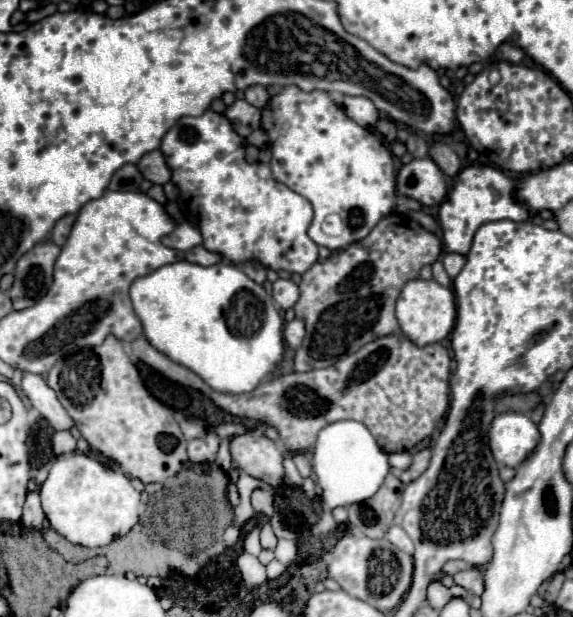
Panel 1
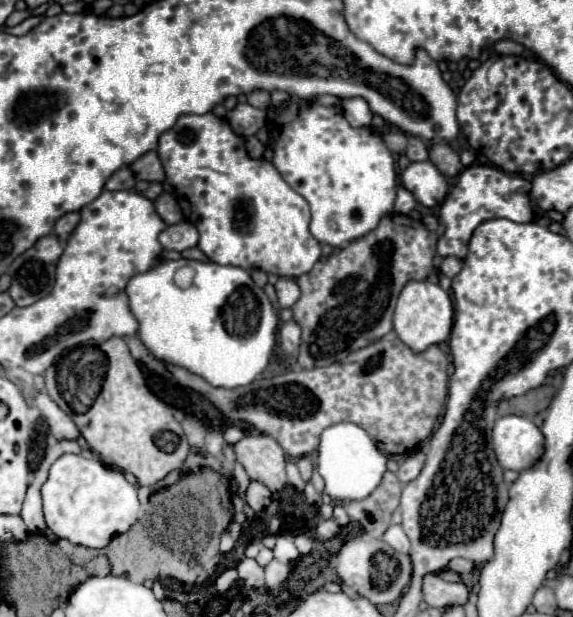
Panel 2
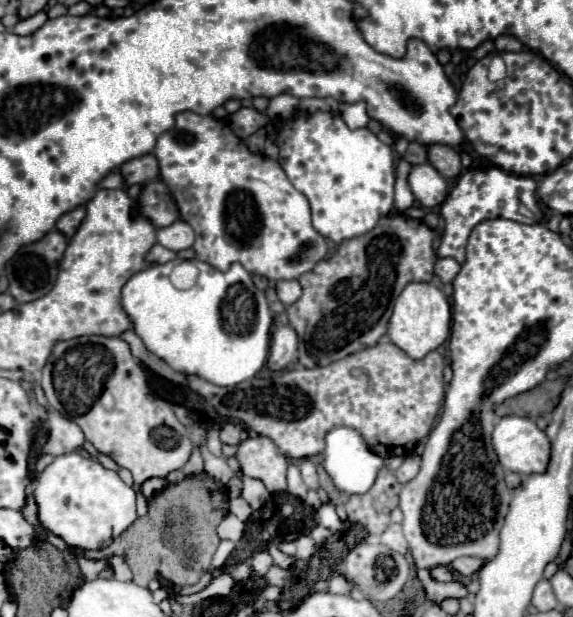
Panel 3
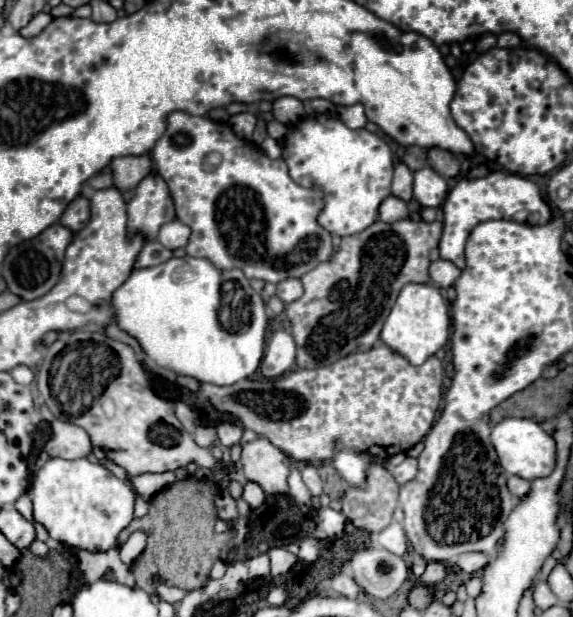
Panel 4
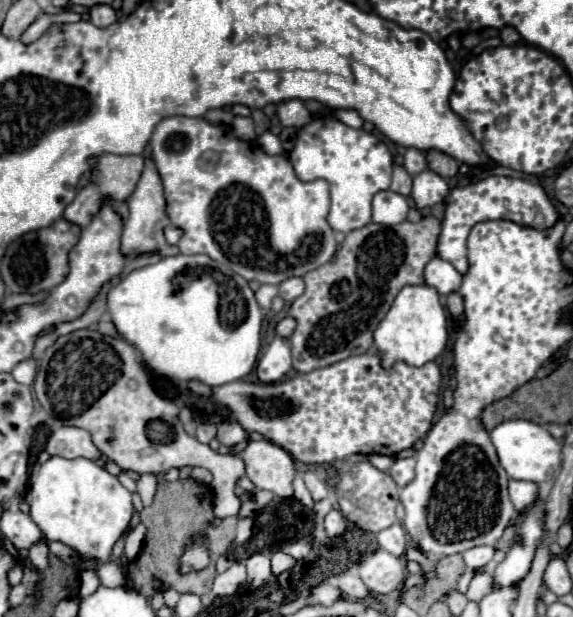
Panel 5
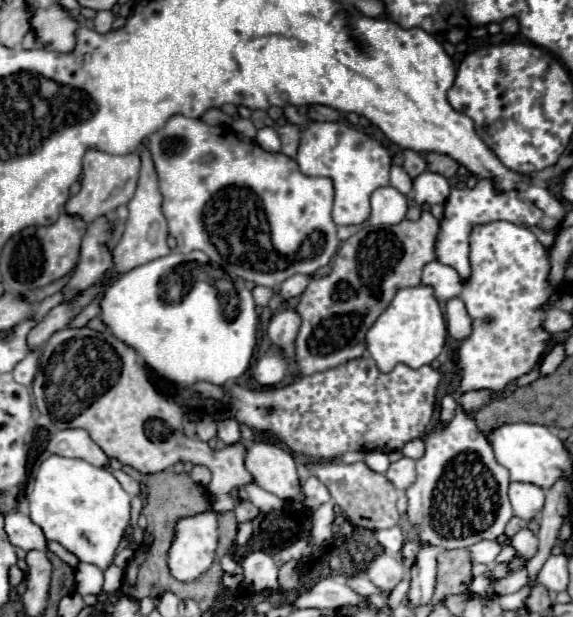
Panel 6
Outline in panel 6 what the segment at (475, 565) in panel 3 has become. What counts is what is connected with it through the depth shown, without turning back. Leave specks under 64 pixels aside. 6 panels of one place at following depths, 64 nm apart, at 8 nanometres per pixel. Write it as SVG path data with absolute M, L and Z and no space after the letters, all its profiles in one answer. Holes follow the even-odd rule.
M482 540L480 544L474 544L470 548L470 556L472 556L472 562L476 564L492 564L496 560L500 552L500 544L498 542L490 542L490 540Z

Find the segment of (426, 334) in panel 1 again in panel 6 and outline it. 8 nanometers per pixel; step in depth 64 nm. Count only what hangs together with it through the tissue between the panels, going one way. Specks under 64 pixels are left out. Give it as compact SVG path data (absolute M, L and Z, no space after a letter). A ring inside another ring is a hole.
M420 284L414 288L402 288L394 296L392 304L380 314L374 326L368 330L368 352L378 364L380 372L390 372L398 362L410 368L420 368L438 358L446 344L446 322L440 304L432 288Z

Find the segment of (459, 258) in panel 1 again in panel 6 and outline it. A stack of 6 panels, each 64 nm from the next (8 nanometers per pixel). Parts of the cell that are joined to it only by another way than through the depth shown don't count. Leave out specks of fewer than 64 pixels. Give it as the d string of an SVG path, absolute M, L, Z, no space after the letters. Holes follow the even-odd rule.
M438 260L424 266L422 284L432 286L438 300L450 300L454 296L460 296L462 292L462 278L458 276L458 272Z

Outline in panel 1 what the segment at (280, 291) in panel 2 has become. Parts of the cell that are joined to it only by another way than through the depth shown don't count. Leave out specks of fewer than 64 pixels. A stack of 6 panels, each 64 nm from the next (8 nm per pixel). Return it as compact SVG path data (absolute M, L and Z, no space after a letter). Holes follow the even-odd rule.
M278 278L274 284L272 284L272 296L276 300L276 304L284 310L292 308L296 302L298 302L298 286L292 282L292 280L286 280L286 278Z

